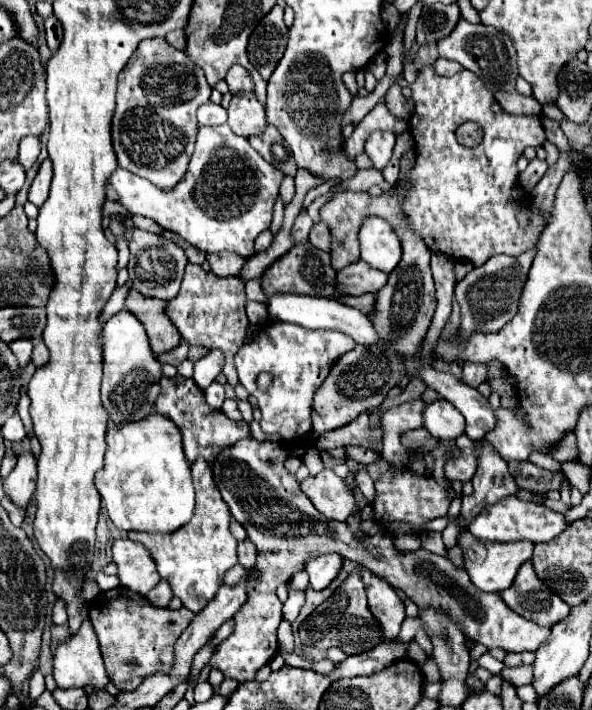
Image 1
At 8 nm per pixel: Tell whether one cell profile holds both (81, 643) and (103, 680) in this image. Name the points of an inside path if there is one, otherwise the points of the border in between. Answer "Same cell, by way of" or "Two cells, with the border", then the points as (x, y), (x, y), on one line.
Same cell, by way of (89, 663)

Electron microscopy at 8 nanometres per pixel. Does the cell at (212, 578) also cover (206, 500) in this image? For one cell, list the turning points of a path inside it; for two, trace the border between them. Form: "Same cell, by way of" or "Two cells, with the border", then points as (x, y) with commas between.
Same cell, by way of (207, 539)

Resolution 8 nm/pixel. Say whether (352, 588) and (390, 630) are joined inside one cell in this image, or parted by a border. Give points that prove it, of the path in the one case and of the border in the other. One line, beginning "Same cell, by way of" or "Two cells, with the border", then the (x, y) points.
Two cells, with the border (357, 571), (360, 572), (362, 582), (364, 583), (370, 612), (375, 617), (376, 622), (380, 624), (384, 640)

